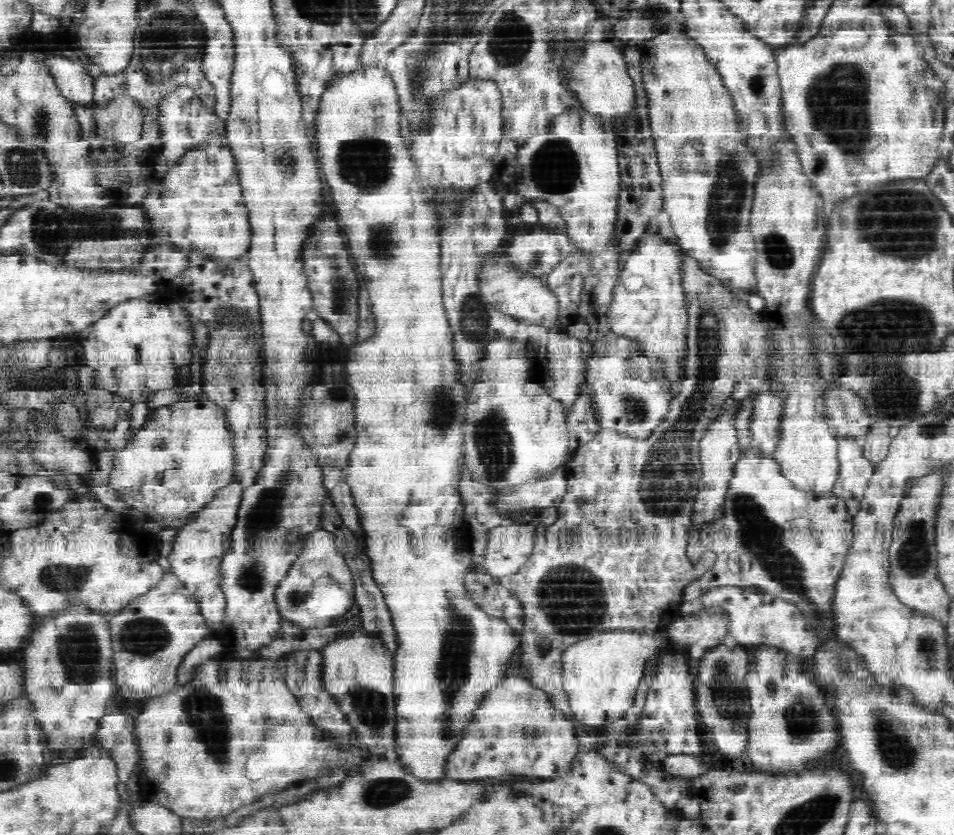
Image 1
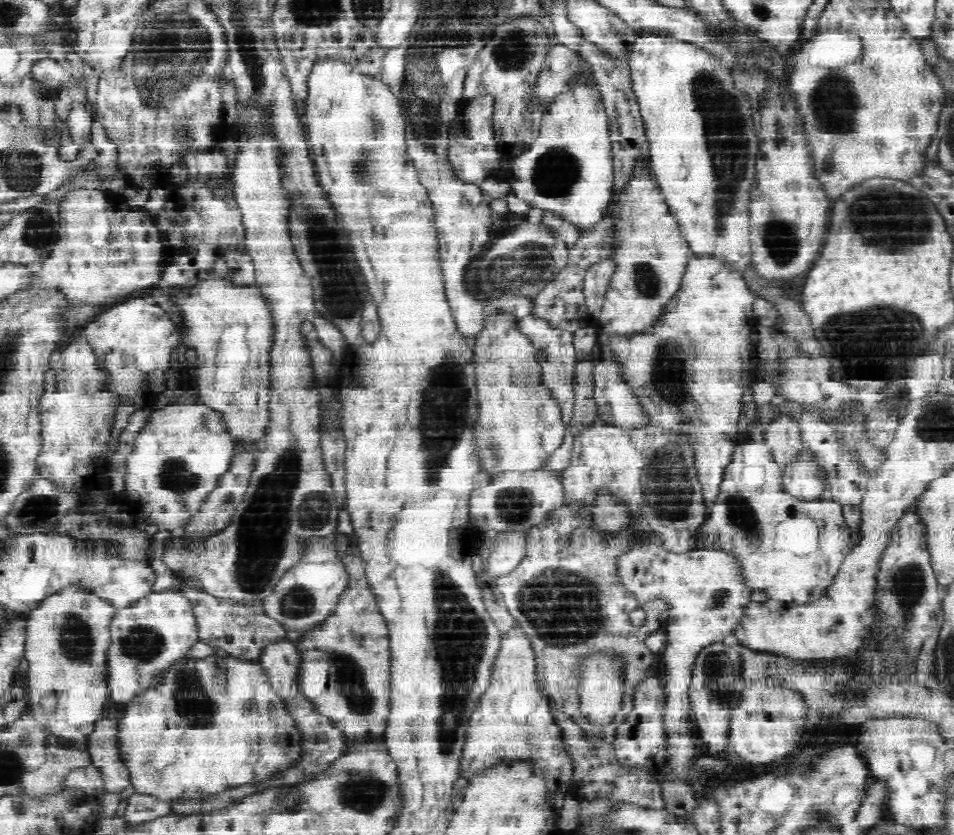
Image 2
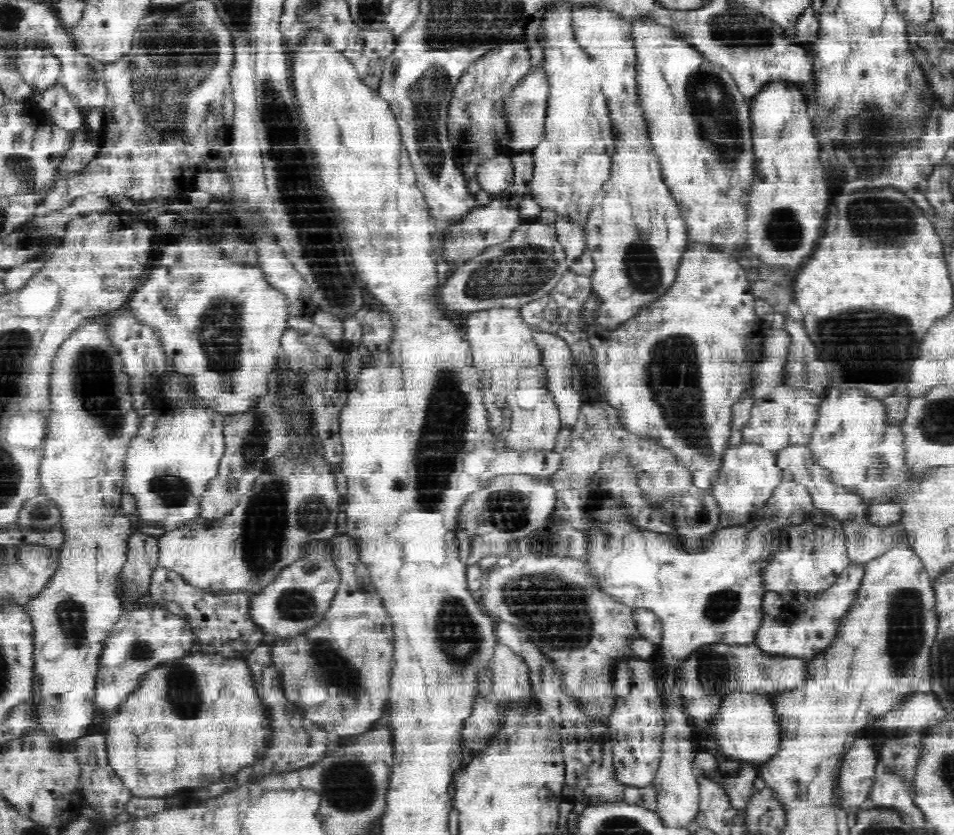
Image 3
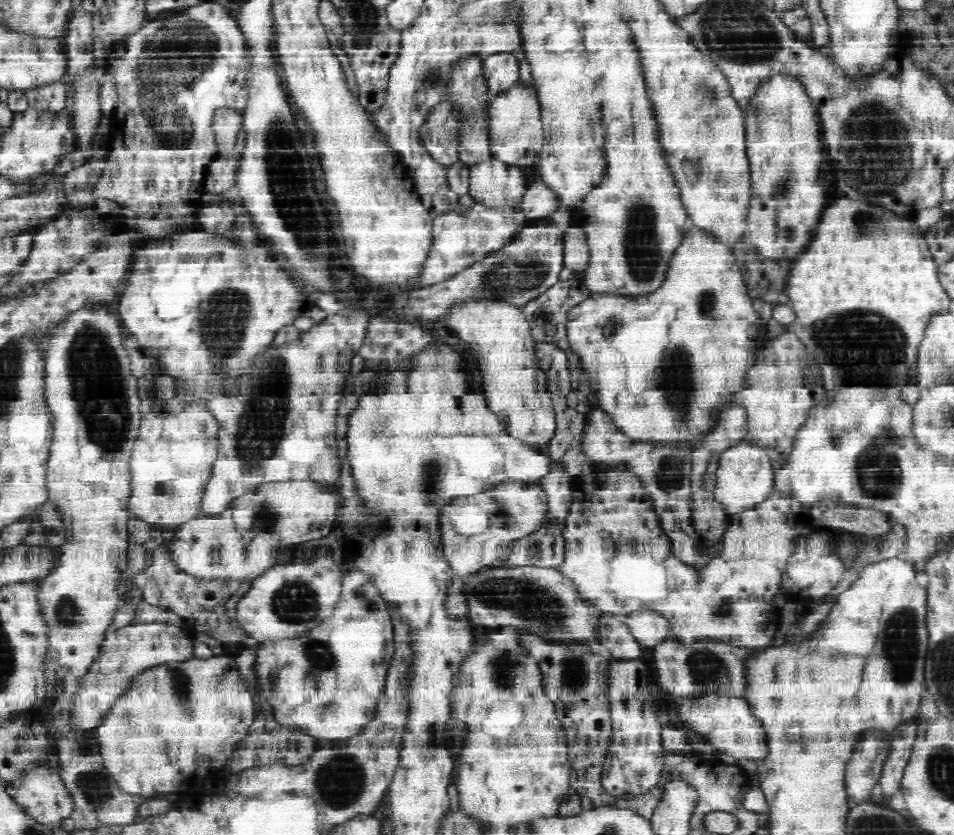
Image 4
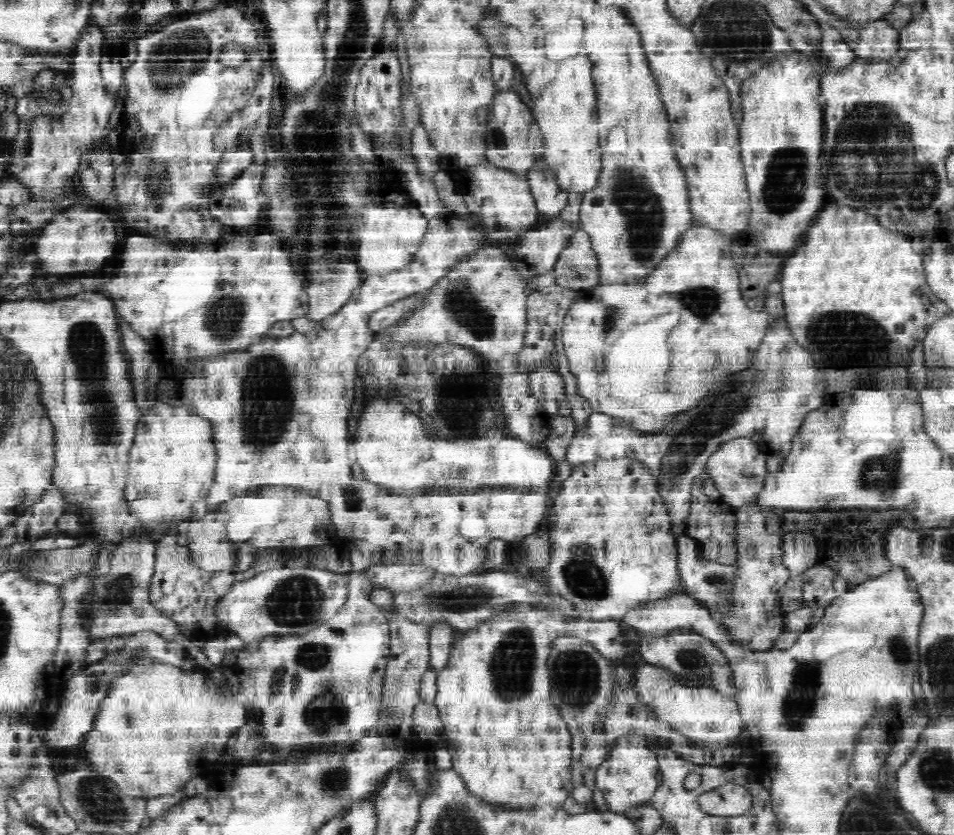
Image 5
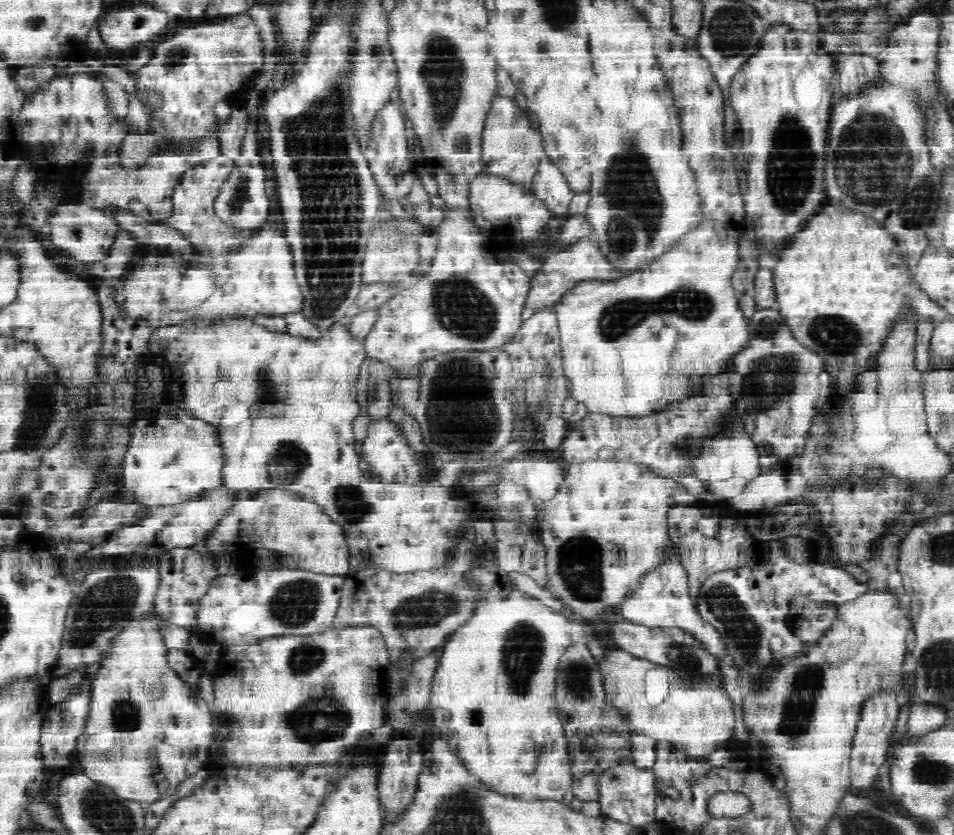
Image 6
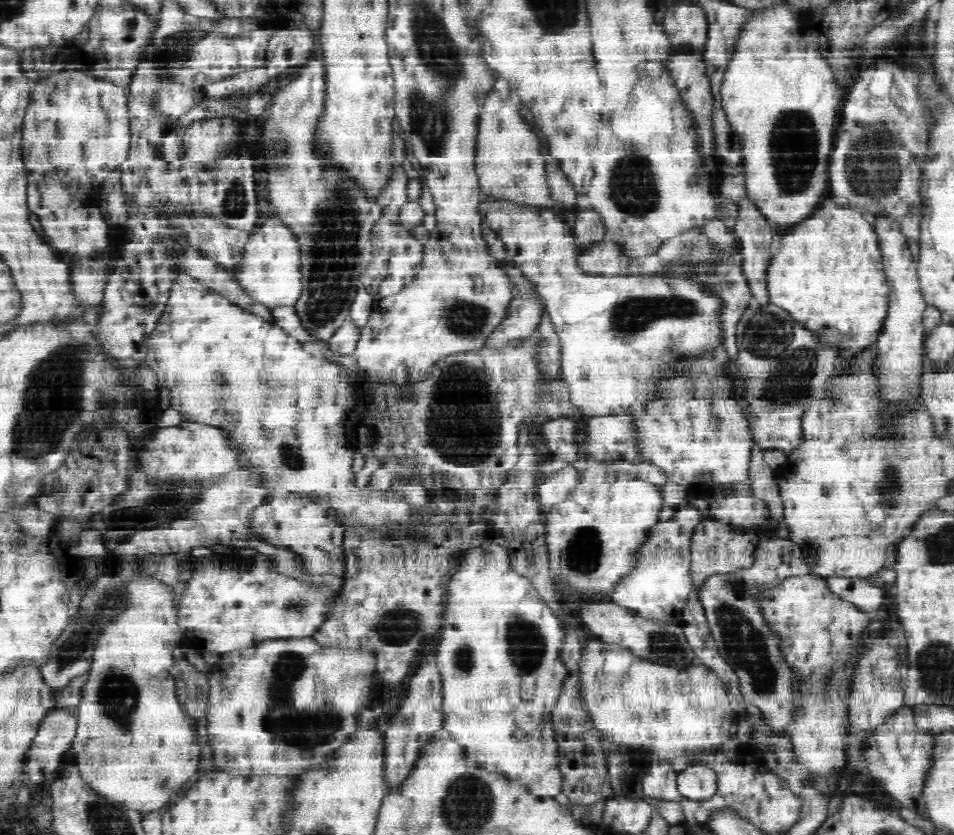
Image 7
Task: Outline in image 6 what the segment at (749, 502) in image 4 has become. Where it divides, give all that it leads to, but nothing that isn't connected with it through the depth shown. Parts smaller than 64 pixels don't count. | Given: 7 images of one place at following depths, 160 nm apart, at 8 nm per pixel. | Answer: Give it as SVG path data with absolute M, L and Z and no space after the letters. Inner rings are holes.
M732 430L729 434L718 435L706 444L704 453L701 454L693 468L693 476L703 480L706 488L712 493L717 493L728 501L744 492L756 477L762 476L760 456L760 450L748 434L742 430Z

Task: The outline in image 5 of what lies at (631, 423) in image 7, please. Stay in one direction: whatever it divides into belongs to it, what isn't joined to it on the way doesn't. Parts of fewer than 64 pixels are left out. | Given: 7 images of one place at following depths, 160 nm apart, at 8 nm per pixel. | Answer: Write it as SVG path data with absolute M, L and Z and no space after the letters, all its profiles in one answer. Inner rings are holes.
M776 318L776 320L777 325L770 326L766 331L760 346L753 354L750 366L742 370L742 374L736 375L736 381L732 385L725 386L725 389L719 390L719 394L711 394L706 397L697 409L682 413L669 426L669 429L664 429L658 434L644 435L644 433L636 431L636 428L633 429L631 425L613 425L609 414L596 411L590 414L585 426L580 428L572 414L560 416L560 402L567 398L565 393L566 381L564 381L562 374L557 371L552 358L540 360L530 372L533 394L536 395L537 399L544 405L545 411L551 416L552 428L549 437L545 440L547 453L554 461L550 482L544 489L549 508L551 508L555 498L560 494L563 480L570 478L575 465L596 462L598 459L612 460L621 458L643 463L644 467L650 471L650 476L654 477L662 504L666 507L668 515L670 515L670 533L674 535L677 567L683 578L685 592L690 598L697 600L710 611L711 608L709 607L714 606L716 602L721 602L721 604L726 602L728 590L732 588L732 580L734 580L734 565L723 565L706 559L701 554L699 540L689 534L689 516L693 505L691 492L694 478L700 476L703 468L707 466L707 460L710 455L716 452L716 449L721 444L735 438L750 438L766 452L767 456L776 454L785 459L791 450L792 439L800 426L802 426L806 414L810 410L820 408L827 397L824 369L816 366L810 351L797 343L787 323L784 323L784 319Z

